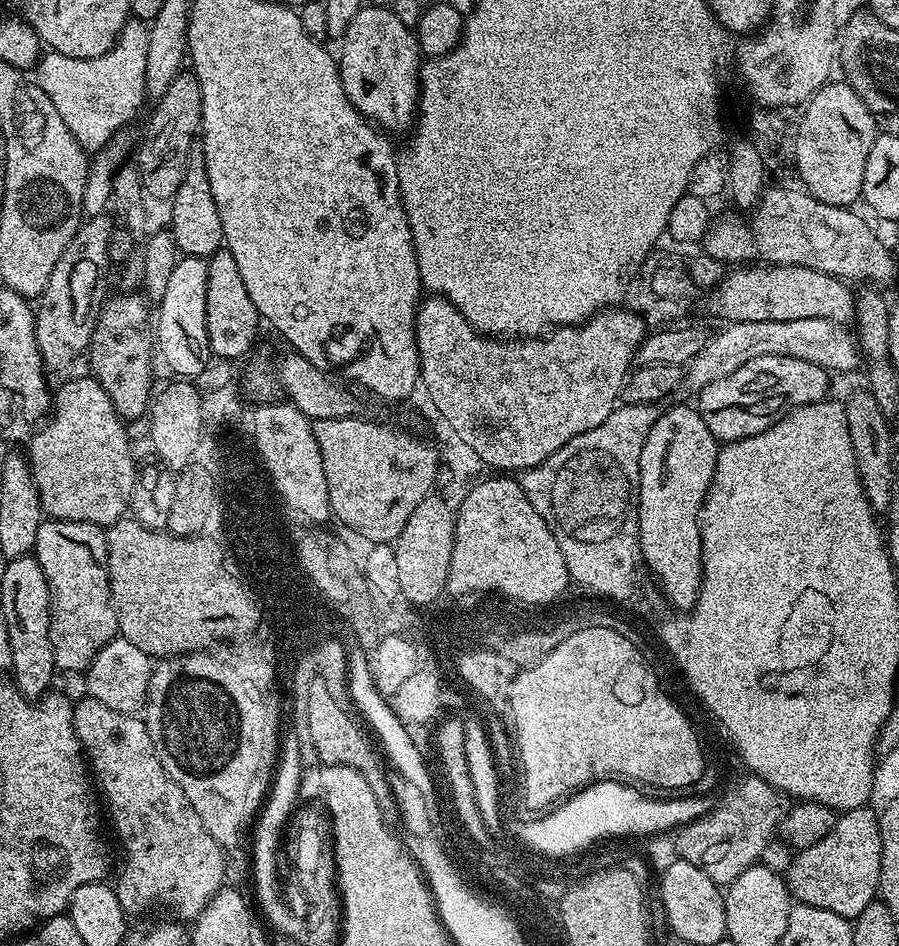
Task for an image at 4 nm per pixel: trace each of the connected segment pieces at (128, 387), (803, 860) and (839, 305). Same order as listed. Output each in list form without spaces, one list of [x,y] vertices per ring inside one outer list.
[[[116,294],[105,303],[88,346],[86,359],[91,375],[110,394],[114,410],[125,421],[132,422],[145,415],[150,408],[152,388],[152,356],[154,360],[154,332],[150,327],[149,301],[140,294]]]
[[[865,806],[839,813],[834,830],[826,838],[799,849],[786,871],[786,883],[795,903],[830,910],[830,914],[845,916],[852,922],[877,899],[881,870],[880,817],[877,809]]]
[[[797,264],[740,266],[729,271],[708,296],[708,312],[720,322],[794,322],[794,318],[826,318],[847,325],[856,315],[856,296],[839,276]]]

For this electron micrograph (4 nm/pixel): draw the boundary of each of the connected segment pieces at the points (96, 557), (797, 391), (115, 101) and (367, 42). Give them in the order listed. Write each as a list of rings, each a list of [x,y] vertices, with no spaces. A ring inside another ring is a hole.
[[[46,518],[38,526],[34,555],[46,574],[52,595],[50,642],[54,662],[61,673],[83,673],[98,650],[106,642],[117,639],[118,614],[112,605],[108,570],[102,563],[107,554],[106,532],[99,524]]]
[[[754,358],[754,362],[746,362],[734,374],[726,374],[726,378],[718,378],[718,382],[710,382],[710,386],[703,388],[698,393],[698,411],[717,441],[750,438],[762,434],[762,430],[774,426],[795,408],[825,399],[829,395],[828,380],[830,373],[822,366],[814,366],[814,362],[804,362],[802,358]]]
[[[129,18],[120,36],[106,54],[98,58],[66,58],[66,54],[48,50],[41,55],[35,69],[34,79],[54,102],[54,110],[62,114],[62,122],[74,134],[74,138],[86,150],[99,150],[116,135],[127,129],[128,123],[146,104],[146,46],[148,24]]]
[[[365,6],[354,14],[354,22],[350,22],[339,44],[340,77],[349,102],[367,120],[389,133],[400,132],[407,124],[409,127],[420,98],[422,67],[415,31],[402,26],[402,22],[394,18],[391,7]]]

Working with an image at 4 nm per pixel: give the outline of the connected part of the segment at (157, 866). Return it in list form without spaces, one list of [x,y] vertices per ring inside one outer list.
[[[85,695],[83,699],[77,699],[72,709],[74,730],[80,739],[81,748],[84,749],[91,775],[102,793],[107,815],[108,812],[112,815],[112,824],[124,843],[124,869],[121,870],[120,877],[114,880],[118,902],[125,913],[133,917],[140,916],[143,912],[169,912],[172,915],[169,917],[177,921],[195,921],[214,898],[214,894],[225,887],[225,849],[213,838],[210,830],[202,826],[198,810],[190,806],[190,798],[182,794],[182,786],[178,786],[178,782],[174,782],[174,778],[166,774],[150,738],[150,730],[144,725],[143,719],[131,712],[110,710],[110,706],[102,706],[102,702],[90,695]]]

